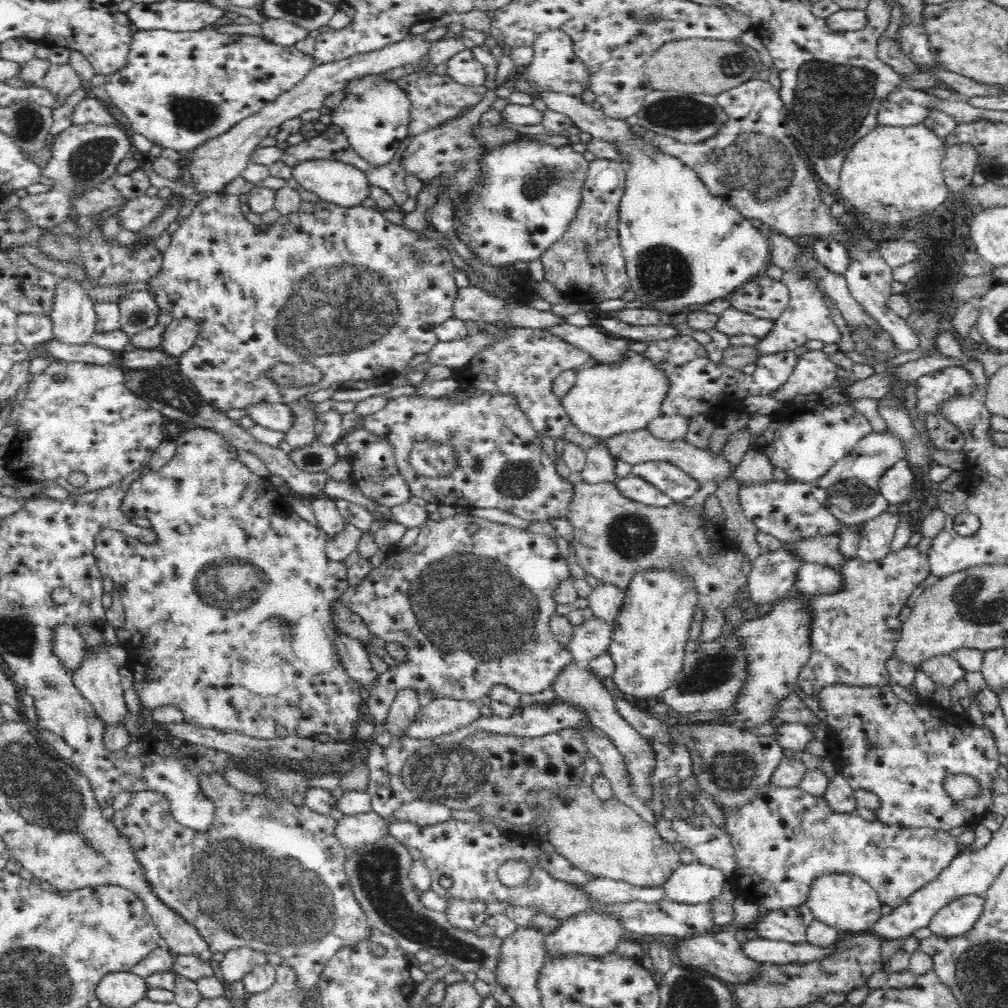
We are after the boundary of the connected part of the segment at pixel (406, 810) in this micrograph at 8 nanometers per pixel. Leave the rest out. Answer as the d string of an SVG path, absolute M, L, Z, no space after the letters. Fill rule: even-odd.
M413 799L407 804L402 804L400 808L394 810L392 815L396 818L396 822L411 822L418 826L428 826L434 822L442 822L448 820L451 810L439 802L424 801L421 799Z

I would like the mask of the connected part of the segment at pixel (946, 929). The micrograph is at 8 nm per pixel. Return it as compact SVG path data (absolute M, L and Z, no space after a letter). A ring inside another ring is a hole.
M968 894L960 896L940 908L929 922L933 934L956 937L971 930L983 911L984 897Z

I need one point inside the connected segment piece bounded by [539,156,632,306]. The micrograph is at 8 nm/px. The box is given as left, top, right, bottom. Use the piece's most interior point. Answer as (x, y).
(587, 266)

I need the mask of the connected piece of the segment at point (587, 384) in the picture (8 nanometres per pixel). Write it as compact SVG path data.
M636 354L623 361L609 365L595 365L577 372L572 388L561 398L562 406L568 413L569 421L584 434L607 439L620 433L646 428L651 420L661 415L661 404L666 394L666 377L652 362Z

